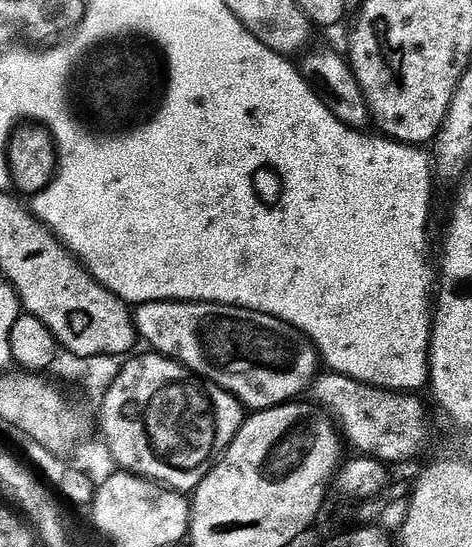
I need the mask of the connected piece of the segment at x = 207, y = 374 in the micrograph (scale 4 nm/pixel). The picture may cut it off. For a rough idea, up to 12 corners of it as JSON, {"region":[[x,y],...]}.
{"region":[[159,300],[153,353],[248,410],[318,376],[303,332],[249,308]]}

